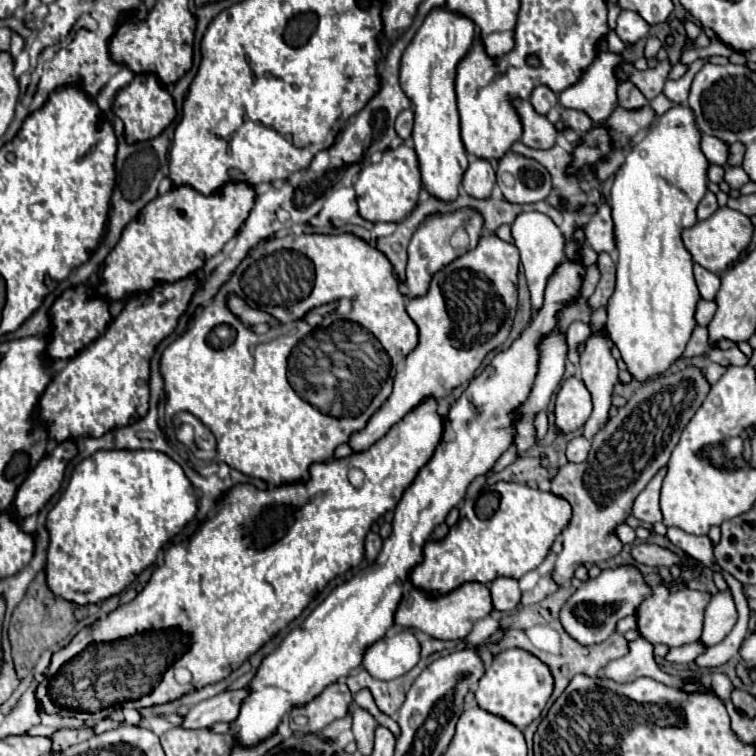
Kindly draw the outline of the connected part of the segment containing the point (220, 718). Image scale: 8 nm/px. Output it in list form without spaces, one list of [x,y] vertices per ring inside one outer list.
[[[240,688],[202,700],[186,714],[182,728],[208,728],[218,722],[234,722],[234,716],[238,716],[238,704],[242,704],[242,696],[248,694],[246,688]]]

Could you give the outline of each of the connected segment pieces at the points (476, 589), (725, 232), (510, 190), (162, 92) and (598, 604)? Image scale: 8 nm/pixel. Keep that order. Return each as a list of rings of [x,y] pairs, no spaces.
[[[466,582],[460,588],[440,598],[430,598],[426,592],[416,590],[416,588],[406,588],[396,608],[394,624],[402,628],[410,628],[410,630],[422,630],[436,640],[464,640],[472,632],[474,624],[490,616],[492,610],[494,608],[492,608],[490,590],[488,586],[478,584],[478,582]]]
[[[724,206],[724,208],[718,208],[714,216],[710,216],[708,220],[696,222],[692,228],[686,228],[682,232],[682,240],[690,250],[694,262],[698,262],[700,266],[704,266],[714,274],[720,274],[742,256],[742,252],[748,248],[752,240],[752,232],[754,232],[754,226],[748,216]]]
[[[512,150],[498,160],[496,183],[508,202],[518,204],[544,200],[552,190],[546,168],[542,168],[542,164],[536,160],[530,160]]]
[[[136,74],[134,80],[116,94],[110,110],[124,122],[124,138],[128,144],[156,138],[176,116],[172,96],[154,74]]]
[[[634,564],[608,568],[602,570],[598,578],[584,582],[574,592],[574,596],[560,610],[560,622],[574,640],[578,640],[584,646],[590,646],[606,640],[614,632],[620,618],[636,614],[638,604],[642,604],[642,600],[646,600],[650,592],[652,592],[650,584],[646,584],[644,574]]]

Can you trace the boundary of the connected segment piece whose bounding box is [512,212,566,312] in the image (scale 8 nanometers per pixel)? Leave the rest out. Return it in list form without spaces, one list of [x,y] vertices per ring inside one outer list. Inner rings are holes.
[[[542,212],[518,214],[514,224],[512,224],[512,238],[514,238],[514,246],[520,250],[520,260],[522,260],[526,280],[528,280],[528,288],[530,288],[530,296],[532,296],[532,312],[536,312],[542,306],[544,288],[546,288],[550,274],[566,258],[566,254],[564,254],[566,240],[564,240],[560,228]]]

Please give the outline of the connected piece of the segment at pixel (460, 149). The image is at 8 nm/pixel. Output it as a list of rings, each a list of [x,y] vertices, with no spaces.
[[[434,8],[412,38],[400,62],[400,86],[412,102],[414,110],[414,150],[418,154],[424,188],[442,200],[458,196],[458,184],[468,166],[468,154],[460,138],[460,118],[456,110],[454,76],[456,64],[470,50],[476,26],[468,16],[450,12],[448,8]]]

